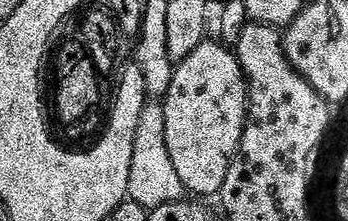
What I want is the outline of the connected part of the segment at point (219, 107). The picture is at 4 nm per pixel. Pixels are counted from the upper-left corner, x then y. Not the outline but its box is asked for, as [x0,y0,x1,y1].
[161,40,247,198]

